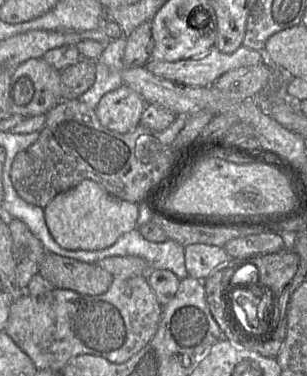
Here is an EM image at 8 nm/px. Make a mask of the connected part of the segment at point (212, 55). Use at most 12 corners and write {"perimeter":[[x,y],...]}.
{"perimeter":[[241,46],[175,62],[150,60],[145,68],[177,83],[210,87],[230,70],[266,61]]}

